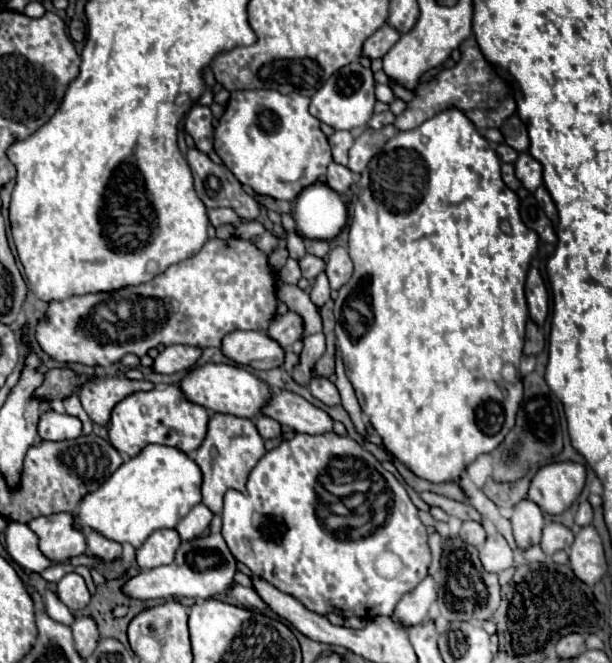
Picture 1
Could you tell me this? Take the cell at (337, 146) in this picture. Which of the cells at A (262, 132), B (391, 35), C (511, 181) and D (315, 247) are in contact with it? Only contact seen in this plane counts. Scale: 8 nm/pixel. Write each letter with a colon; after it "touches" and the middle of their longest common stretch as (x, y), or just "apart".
A: touches (330, 148)
B: apart
C: apart
D: apart

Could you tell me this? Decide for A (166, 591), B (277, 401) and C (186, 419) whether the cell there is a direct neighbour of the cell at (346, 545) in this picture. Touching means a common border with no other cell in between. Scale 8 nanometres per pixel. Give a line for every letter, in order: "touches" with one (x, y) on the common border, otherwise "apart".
A: touches (224, 539)
B: touches (313, 434)
C: apart

